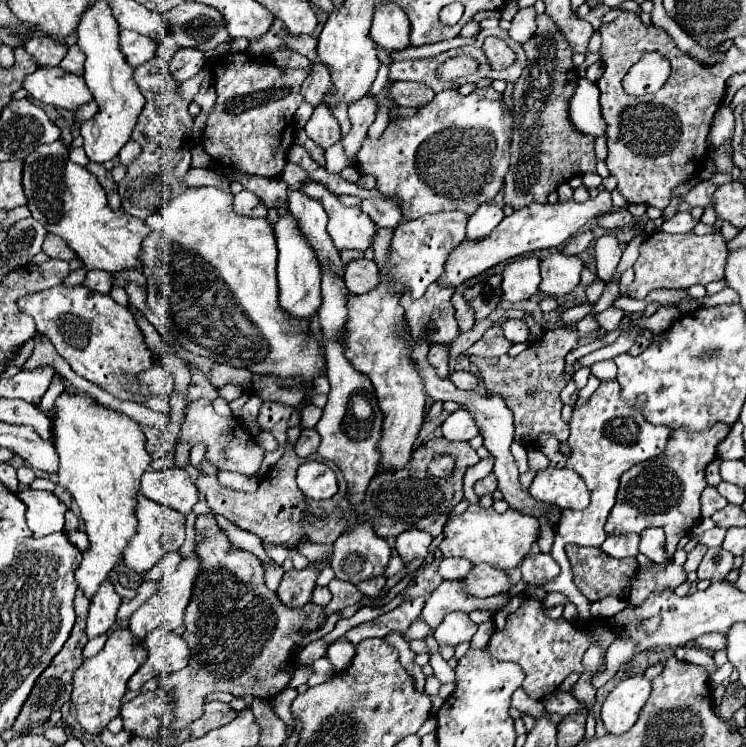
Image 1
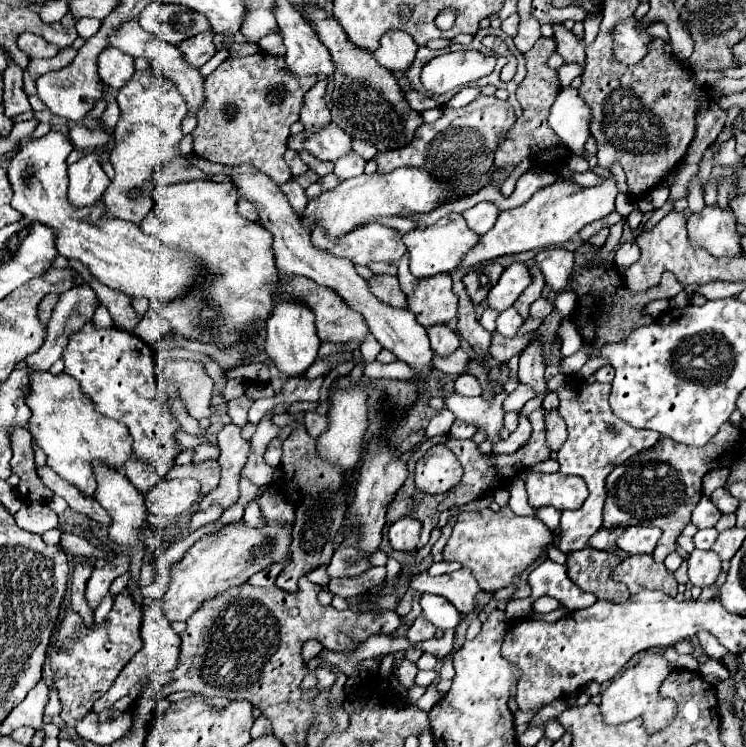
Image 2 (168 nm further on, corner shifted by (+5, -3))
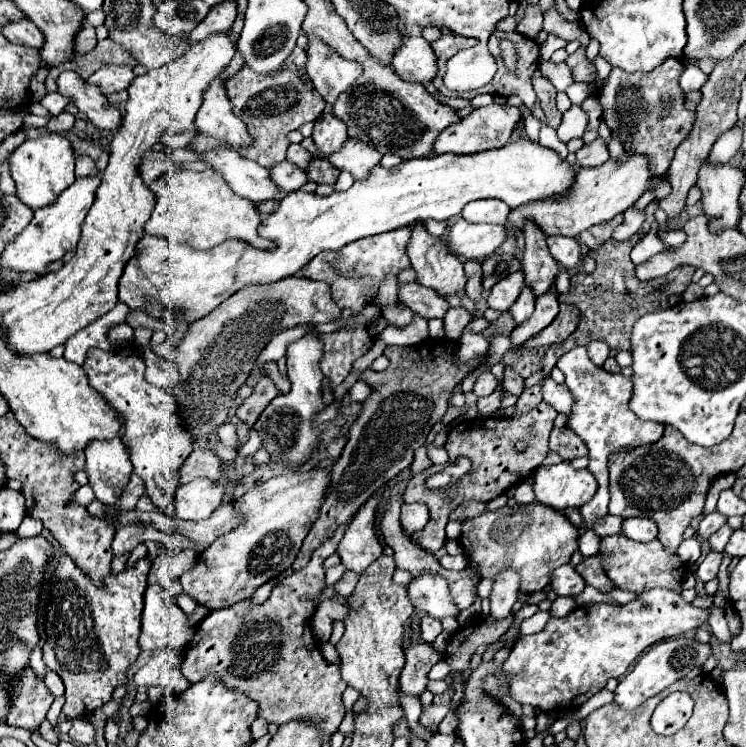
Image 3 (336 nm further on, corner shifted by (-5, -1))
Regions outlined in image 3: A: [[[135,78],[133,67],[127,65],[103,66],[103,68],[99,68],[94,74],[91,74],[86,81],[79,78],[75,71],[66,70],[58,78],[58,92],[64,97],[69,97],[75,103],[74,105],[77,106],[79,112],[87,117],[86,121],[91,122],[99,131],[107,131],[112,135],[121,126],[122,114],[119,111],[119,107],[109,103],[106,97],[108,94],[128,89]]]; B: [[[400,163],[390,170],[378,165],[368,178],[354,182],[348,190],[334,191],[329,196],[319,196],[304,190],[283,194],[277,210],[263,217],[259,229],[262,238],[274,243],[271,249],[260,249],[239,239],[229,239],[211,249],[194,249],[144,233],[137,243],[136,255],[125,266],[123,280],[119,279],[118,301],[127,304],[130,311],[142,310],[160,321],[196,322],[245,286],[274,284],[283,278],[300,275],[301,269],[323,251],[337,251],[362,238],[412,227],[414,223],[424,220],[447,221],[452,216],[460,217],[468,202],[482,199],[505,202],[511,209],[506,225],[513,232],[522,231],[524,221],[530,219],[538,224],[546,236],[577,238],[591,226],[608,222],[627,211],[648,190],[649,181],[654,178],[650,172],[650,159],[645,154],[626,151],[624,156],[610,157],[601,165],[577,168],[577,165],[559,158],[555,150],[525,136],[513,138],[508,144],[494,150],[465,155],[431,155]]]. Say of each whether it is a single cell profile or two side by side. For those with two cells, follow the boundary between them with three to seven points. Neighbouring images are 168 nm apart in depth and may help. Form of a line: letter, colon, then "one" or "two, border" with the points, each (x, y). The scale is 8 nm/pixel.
A: two, border (85, 81), (96, 85), (106, 96)
B: two, border (578, 168), (574, 182), (565, 195), (538, 199), (511, 209)

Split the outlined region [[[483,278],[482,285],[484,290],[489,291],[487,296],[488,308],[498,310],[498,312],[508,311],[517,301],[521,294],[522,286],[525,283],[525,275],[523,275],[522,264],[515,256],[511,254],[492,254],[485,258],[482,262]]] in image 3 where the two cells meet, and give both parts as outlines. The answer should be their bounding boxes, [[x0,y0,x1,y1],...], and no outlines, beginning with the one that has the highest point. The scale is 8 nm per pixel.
[[482,254,522,291],[487,271,525,312]]

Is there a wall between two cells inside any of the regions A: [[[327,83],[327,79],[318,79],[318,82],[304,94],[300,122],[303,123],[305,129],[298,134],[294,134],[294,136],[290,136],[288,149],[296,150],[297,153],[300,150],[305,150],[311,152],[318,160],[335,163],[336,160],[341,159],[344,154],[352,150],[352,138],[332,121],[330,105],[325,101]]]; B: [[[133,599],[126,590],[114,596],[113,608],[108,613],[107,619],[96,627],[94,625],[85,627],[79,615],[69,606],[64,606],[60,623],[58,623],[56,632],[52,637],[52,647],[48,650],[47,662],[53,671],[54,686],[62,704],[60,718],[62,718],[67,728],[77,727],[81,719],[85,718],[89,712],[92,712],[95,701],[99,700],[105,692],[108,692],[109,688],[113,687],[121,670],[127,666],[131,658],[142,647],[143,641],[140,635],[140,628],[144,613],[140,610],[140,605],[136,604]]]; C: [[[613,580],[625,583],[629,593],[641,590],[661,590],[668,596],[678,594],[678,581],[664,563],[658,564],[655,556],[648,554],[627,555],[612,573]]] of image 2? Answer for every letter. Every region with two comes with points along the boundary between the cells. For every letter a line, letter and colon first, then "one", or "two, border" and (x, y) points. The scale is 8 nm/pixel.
A: two, border (331, 122), (318, 130), (305, 130)
B: one
C: one

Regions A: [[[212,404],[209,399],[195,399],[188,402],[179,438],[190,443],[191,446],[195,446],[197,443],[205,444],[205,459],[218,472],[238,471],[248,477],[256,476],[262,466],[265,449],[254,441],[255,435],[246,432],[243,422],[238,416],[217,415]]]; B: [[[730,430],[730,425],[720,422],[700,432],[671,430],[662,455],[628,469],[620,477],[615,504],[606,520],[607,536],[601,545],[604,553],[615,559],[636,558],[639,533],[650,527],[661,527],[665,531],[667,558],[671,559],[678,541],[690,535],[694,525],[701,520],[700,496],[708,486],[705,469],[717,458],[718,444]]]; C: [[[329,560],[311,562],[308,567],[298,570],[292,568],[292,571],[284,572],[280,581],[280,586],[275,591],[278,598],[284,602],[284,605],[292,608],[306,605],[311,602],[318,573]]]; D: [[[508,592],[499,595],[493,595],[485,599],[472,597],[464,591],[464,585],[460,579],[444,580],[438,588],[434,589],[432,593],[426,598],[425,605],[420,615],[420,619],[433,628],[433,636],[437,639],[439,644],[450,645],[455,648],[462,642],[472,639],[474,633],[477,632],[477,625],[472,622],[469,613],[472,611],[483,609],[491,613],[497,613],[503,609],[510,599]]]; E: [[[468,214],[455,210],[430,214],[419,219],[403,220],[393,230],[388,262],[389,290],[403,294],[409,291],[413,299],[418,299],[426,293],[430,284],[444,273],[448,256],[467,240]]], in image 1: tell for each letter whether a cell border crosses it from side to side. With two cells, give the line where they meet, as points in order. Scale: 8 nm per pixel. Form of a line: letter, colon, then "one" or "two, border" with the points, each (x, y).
A: one
B: two, border (638, 534), (630, 532), (607, 535)
C: one
D: two, border (468, 613), (462, 610), (452, 610), (443, 617), (434, 630)
E: one

